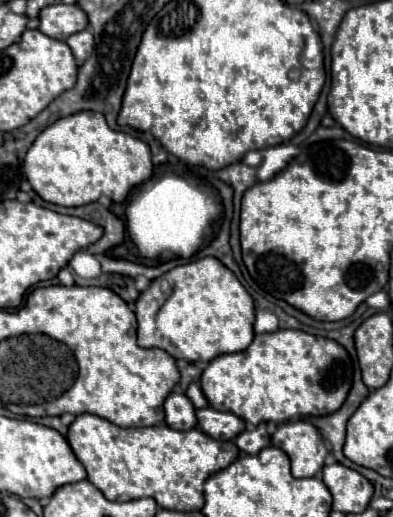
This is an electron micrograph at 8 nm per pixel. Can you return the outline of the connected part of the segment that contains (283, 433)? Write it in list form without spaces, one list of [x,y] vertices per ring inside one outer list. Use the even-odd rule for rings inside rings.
[[[286,421],[278,425],[272,445],[290,457],[294,477],[314,477],[328,455],[318,429],[308,421]]]

